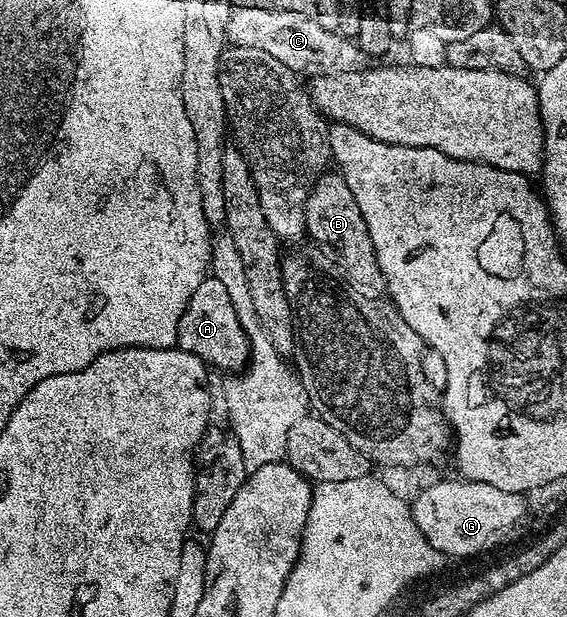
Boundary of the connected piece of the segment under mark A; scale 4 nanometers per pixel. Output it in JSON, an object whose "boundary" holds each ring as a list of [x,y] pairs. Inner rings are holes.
{"boundary":[[[211,274],[205,276],[198,290],[194,290],[186,310],[182,310],[182,318],[178,318],[176,344],[179,351],[194,354],[205,366],[221,368],[224,374],[235,374],[247,365],[252,355],[248,335],[242,322],[238,322],[238,314],[234,314],[234,306],[222,282]]]}

